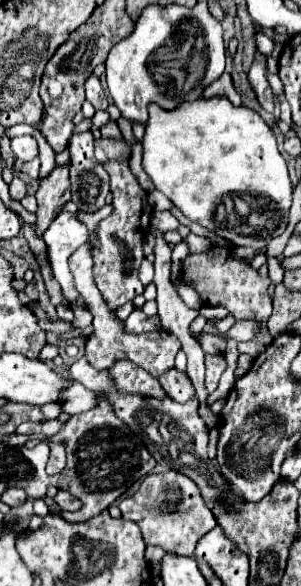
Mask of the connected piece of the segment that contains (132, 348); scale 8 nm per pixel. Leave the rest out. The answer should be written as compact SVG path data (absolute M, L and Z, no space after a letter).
M86 242L82 248L78 248L72 256L70 256L70 272L74 274L76 280L76 290L80 292L80 296L84 298L88 310L94 316L94 334L90 334L88 342L86 342L86 358L94 368L110 368L116 360L130 360L134 364L138 364L140 368L144 368L150 376L160 378L164 372L174 368L174 358L178 354L178 350L182 348L180 340L166 332L166 330L158 330L158 332L144 332L144 334L130 334L124 332L124 326L114 318L112 310L106 306L106 302L100 296L100 290L94 284L92 278L92 256L90 256L90 244Z

